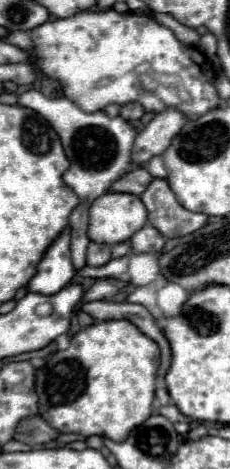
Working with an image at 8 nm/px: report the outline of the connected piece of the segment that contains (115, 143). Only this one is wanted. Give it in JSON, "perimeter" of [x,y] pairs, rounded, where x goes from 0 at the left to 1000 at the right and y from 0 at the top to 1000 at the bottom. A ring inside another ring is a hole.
{"perimeter":[[[126,192],[83,205],[83,226],[135,230],[161,243],[178,243],[230,277],[257,286],[274,320],[300,337],[300,362],[274,371],[283,392],[343,418],[343,439],[300,461],[309,482],[309,550],[317,567],[343,580],[370,567],[370,542],[387,525],[378,503],[378,456],[404,426],[422,426],[439,414],[465,409],[465,401],[526,380],[535,371],[570,367],[587,350],[570,350],[570,311],[587,299],[587,281],[535,252],[474,252],[457,239],[404,239],[378,243],[343,235],[309,213],[291,209],[204,209],[170,192]]]}

